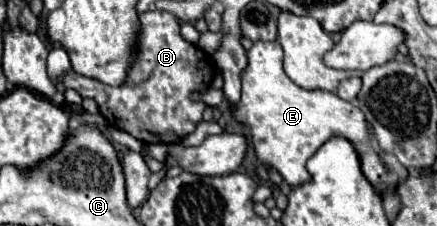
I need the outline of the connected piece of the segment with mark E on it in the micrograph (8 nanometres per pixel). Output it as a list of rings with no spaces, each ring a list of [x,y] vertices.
[[[257,41],[247,55],[249,65],[241,75],[243,93],[233,113],[243,125],[251,129],[251,143],[257,151],[257,157],[265,161],[265,165],[275,167],[291,187],[303,185],[311,181],[305,165],[315,155],[315,151],[331,137],[343,137],[351,141],[355,151],[359,153],[361,171],[373,185],[375,193],[383,197],[385,193],[397,191],[399,177],[385,167],[377,151],[371,147],[369,123],[359,107],[337,97],[335,93],[321,89],[307,91],[295,85],[283,71],[283,47],[279,45],[279,41]]]

